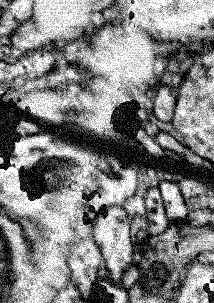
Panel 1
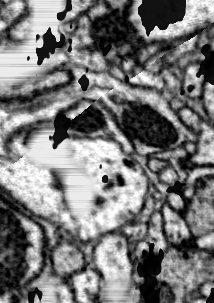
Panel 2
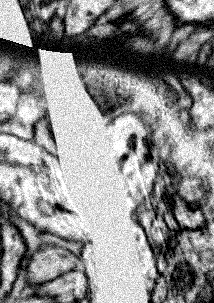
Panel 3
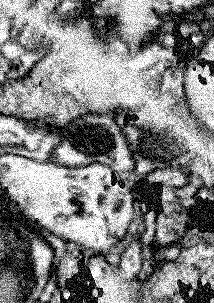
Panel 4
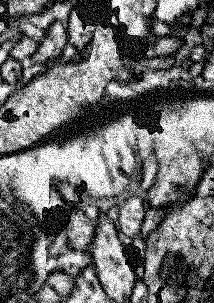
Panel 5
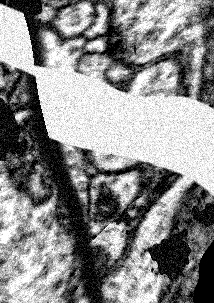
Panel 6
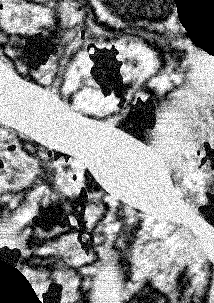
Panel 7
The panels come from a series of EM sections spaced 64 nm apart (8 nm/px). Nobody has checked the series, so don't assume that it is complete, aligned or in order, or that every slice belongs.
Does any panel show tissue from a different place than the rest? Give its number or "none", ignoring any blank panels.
6

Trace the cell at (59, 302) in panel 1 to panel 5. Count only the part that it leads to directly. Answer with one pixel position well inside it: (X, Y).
(90, 302)

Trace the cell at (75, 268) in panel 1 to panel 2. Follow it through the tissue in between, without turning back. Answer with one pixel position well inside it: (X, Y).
(86, 284)

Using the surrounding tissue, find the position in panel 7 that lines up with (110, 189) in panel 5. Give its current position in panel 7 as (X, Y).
(71, 65)

